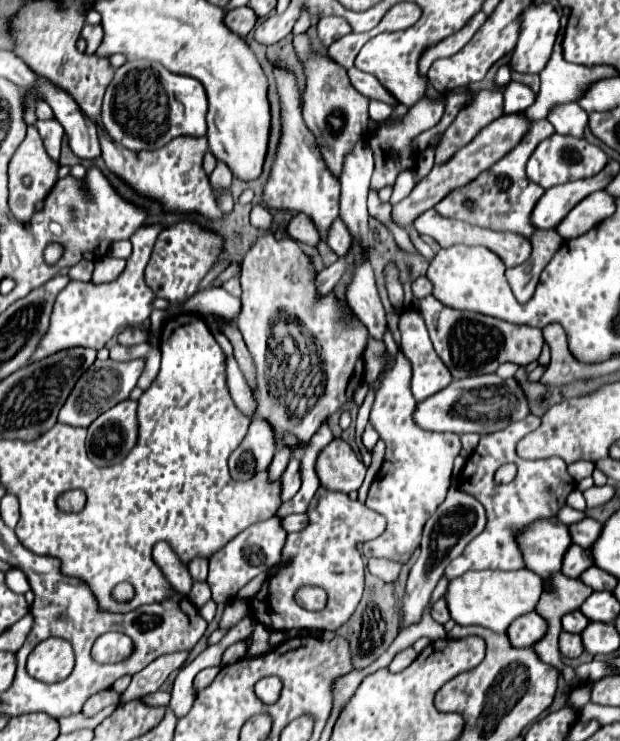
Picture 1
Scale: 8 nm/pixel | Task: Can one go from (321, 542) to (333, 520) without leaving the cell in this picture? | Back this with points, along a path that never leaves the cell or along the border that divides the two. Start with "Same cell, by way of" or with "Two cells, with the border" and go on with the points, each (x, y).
Same cell, by way of (326, 530)

